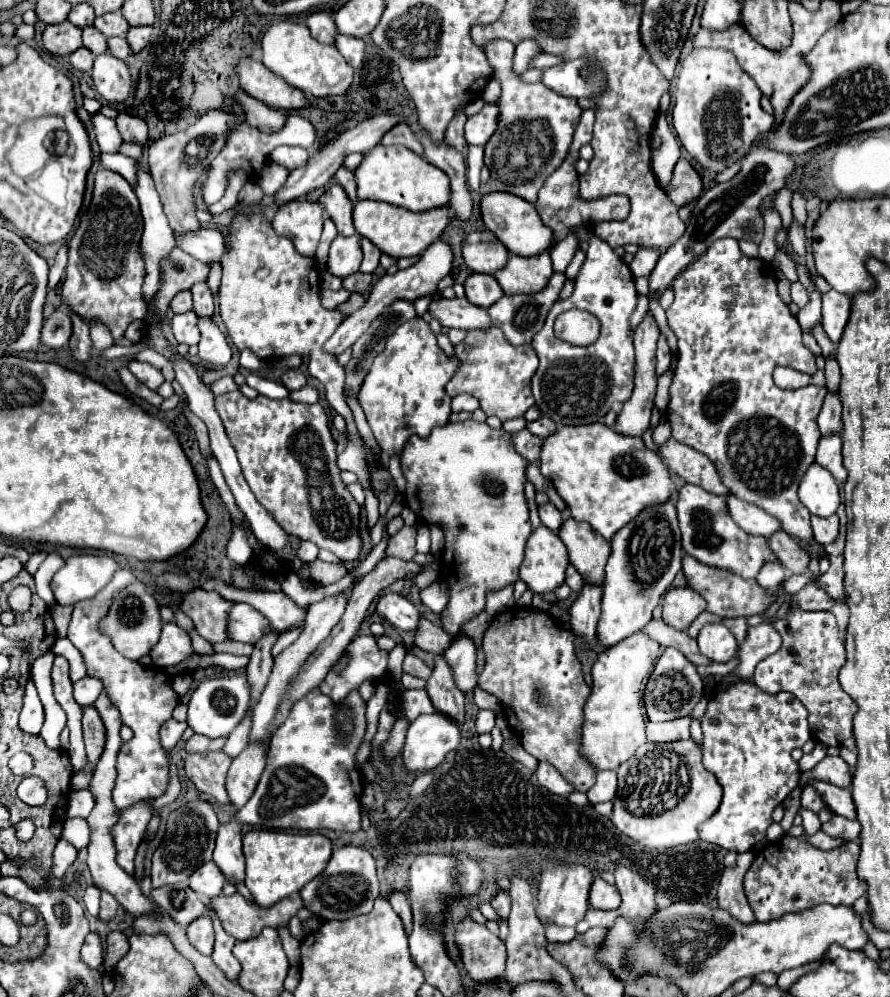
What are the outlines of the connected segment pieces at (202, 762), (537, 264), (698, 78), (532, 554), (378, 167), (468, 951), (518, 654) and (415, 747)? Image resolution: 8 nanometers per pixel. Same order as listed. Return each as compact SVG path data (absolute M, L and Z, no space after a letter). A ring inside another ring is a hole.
M209 752L187 756L185 772L195 788L203 794L211 794L217 802L227 804L225 800L225 774L231 766L231 758L225 752Z
M547 252L543 256L533 256L533 258L523 258L513 254L507 260L505 268L501 268L495 274L497 282L509 296L537 294L541 292L541 288L547 286L551 276L553 276L553 266Z
M695 48L681 64L673 106L673 128L683 148L705 170L719 174L739 162L755 138L773 128L773 116L761 104L761 90L739 66L733 52L723 48Z
M539 526L531 532L525 546L525 560L519 574L529 590L537 594L553 592L565 580L565 568L569 566L567 548L561 538L547 526Z
M377 146L365 154L361 166L355 170L357 198L359 200L381 200L393 206L407 208L411 212L427 212L449 204L451 188L449 178L443 170L429 164L423 156L409 152L401 146Z
M469 916L455 926L455 944L473 980L489 980L505 972L505 944Z
M509 608L497 614L483 636L485 668L479 676L479 688L499 698L509 728L515 732L515 736L531 756L535 756L537 760L553 762L553 766L576 790L587 792L595 784L597 770L577 752L577 748L581 746L583 706L589 698L591 688L583 680L581 662L575 656L573 640L575 636L569 630L565 634L561 628L557 628L551 616L545 612Z
M435 710L433 714L421 714L407 730L405 748L403 748L403 762L409 772L421 772L421 770L433 770L445 760L445 754L449 750L455 750L461 740L459 724L449 718L447 714Z

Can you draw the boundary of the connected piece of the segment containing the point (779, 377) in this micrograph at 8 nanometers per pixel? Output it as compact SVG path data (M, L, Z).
M777 367L774 370L773 378L775 384L783 390L795 390L808 384L825 386L825 374L823 370L817 370L813 376L808 376L791 367Z

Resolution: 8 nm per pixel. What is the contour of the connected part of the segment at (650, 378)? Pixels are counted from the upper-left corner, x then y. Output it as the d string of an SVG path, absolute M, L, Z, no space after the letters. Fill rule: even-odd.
M647 314L645 320L641 322L641 328L637 328L633 344L635 344L635 388L633 396L623 404L617 422L615 422L615 432L625 434L625 436L641 436L645 428L649 428L649 418L651 418L651 408L653 408L653 398L655 398L655 386L657 386L657 372L655 372L655 350L657 350L657 336L659 328L657 322Z

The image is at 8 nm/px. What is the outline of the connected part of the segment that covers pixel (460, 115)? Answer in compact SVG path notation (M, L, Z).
M457 110L453 120L449 122L449 128L445 132L445 140L449 140L449 144L453 144L457 150L465 148L465 138L463 138L463 124L465 124L467 116L465 110Z

